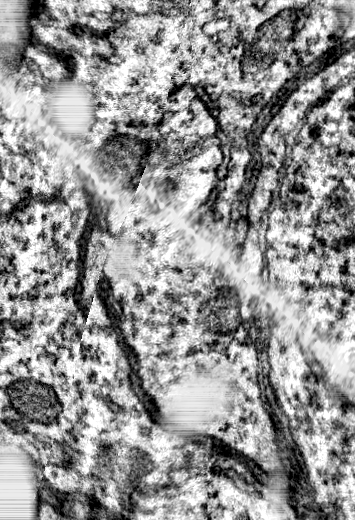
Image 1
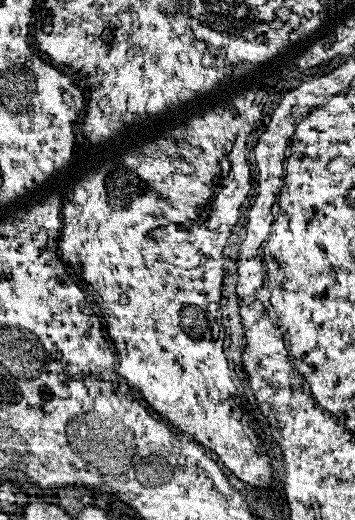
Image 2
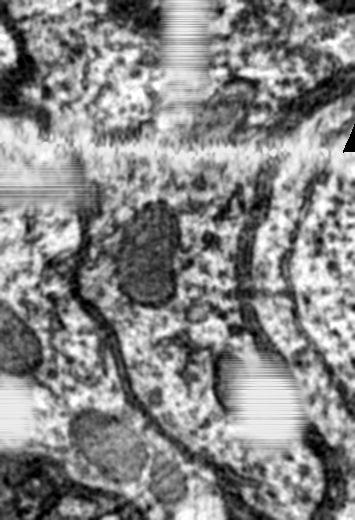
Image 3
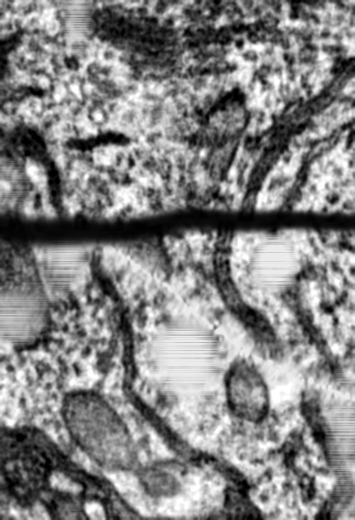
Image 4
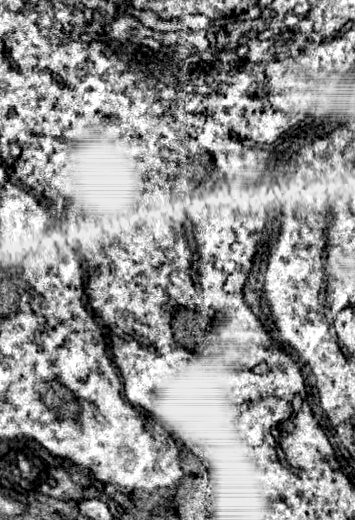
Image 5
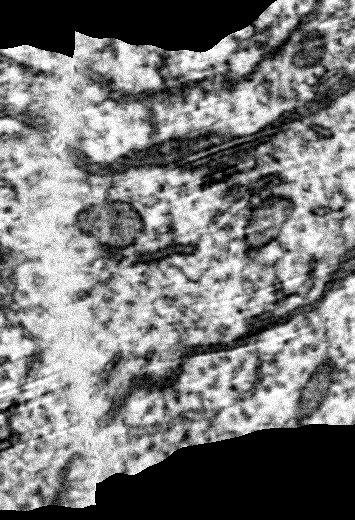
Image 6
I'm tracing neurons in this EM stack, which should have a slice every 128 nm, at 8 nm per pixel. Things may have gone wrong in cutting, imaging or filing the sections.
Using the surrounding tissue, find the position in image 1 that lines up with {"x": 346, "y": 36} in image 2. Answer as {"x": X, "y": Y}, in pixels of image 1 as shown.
{"x": 352, "y": 27}

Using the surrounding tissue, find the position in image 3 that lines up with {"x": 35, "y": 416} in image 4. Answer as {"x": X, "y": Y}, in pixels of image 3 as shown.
{"x": 36, "y": 431}

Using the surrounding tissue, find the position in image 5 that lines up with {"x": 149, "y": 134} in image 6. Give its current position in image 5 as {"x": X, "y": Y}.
{"x": 307, "y": 242}

